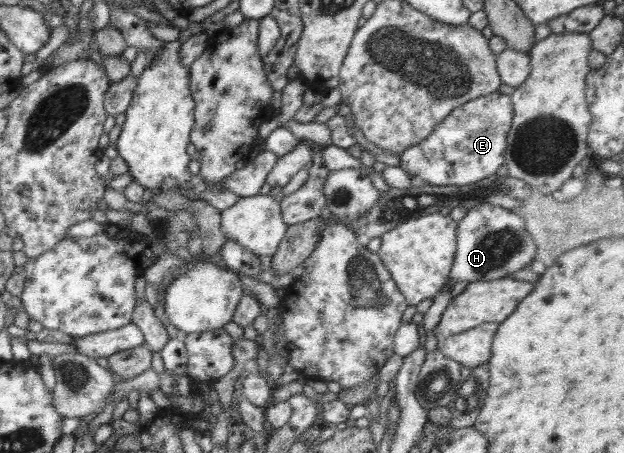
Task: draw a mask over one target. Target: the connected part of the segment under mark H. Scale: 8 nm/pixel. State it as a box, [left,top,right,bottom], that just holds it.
[448,202,536,282]

